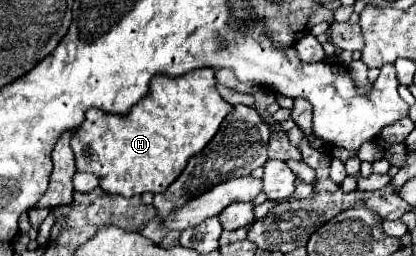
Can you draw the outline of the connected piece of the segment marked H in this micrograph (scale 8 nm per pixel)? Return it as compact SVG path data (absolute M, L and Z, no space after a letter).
M194 69L174 79L156 75L148 95L126 115L112 115L96 107L86 111L84 123L72 137L76 169L94 173L106 193L132 197L146 191L166 191L186 167L188 157L200 153L216 135L230 109L232 107L216 91L214 69Z

